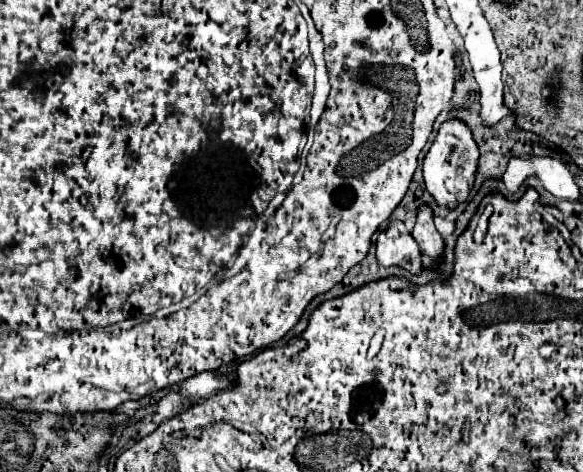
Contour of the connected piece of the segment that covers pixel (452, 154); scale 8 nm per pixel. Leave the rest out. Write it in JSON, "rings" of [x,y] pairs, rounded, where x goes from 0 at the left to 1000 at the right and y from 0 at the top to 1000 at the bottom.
{"rings":[[[791,256],[760,261],[726,341],[729,400],[750,426],[753,439],[780,443],[787,430],[794,430],[804,417],[811,388],[815,388],[818,341],[822,341],[822,316],[818,316],[818,303],[811,299],[801,265]]]}

